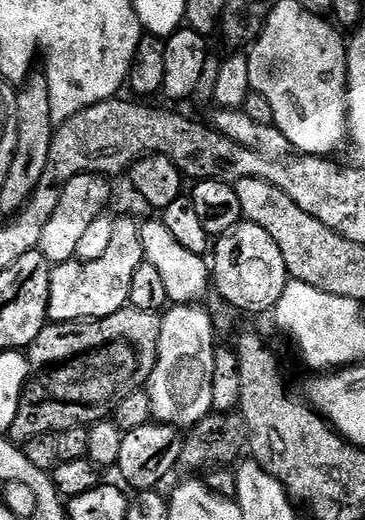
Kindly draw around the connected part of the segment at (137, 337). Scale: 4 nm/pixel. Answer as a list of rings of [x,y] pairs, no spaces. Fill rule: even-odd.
[[[130,306],[122,308],[117,314],[109,314],[107,322],[93,320],[93,326],[87,328],[87,320],[77,320],[73,324],[44,324],[41,334],[31,343],[29,360],[32,365],[39,360],[61,360],[85,348],[95,348],[97,352],[107,352],[107,394],[101,400],[105,408],[97,410],[83,410],[81,408],[63,408],[63,406],[19,406],[17,416],[27,420],[27,436],[53,433],[53,426],[61,426],[61,432],[70,428],[81,428],[96,424],[99,420],[106,420],[114,413],[119,404],[129,398],[129,394],[140,391],[146,385],[148,378],[153,374],[153,366],[159,358],[159,339],[161,338],[162,315],[149,310],[137,310]],[[55,412],[55,418],[49,416]],[[61,418],[69,425],[61,424]],[[39,422],[59,422],[59,424],[39,424]]]

